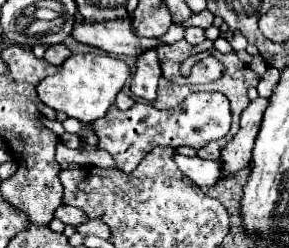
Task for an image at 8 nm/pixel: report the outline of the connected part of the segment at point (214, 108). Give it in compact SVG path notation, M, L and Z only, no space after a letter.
M192 93L186 97L186 107L158 111L152 105L136 103L128 111L120 111L116 105L110 107L106 117L94 121L94 133L98 135L98 147L108 151L116 167L124 173L132 173L144 155L154 147L174 147L192 145L200 149L212 139L220 139L230 131L230 105L222 93Z

